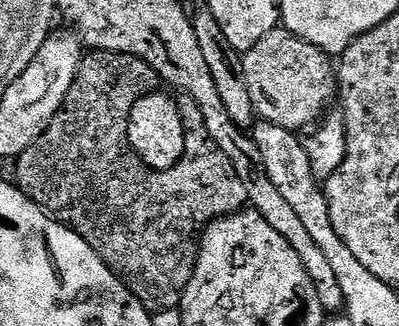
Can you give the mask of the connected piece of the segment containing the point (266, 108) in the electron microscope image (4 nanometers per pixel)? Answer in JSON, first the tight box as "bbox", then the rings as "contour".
{"bbox":[243,27,337,133],"contour":[[[277,27],[264,35],[254,47],[243,54],[244,81],[252,100],[255,114],[264,121],[280,126],[293,133],[300,133],[304,127],[317,124],[329,110],[328,103],[337,94],[336,71],[331,58],[315,46],[296,38],[285,27]]]}

